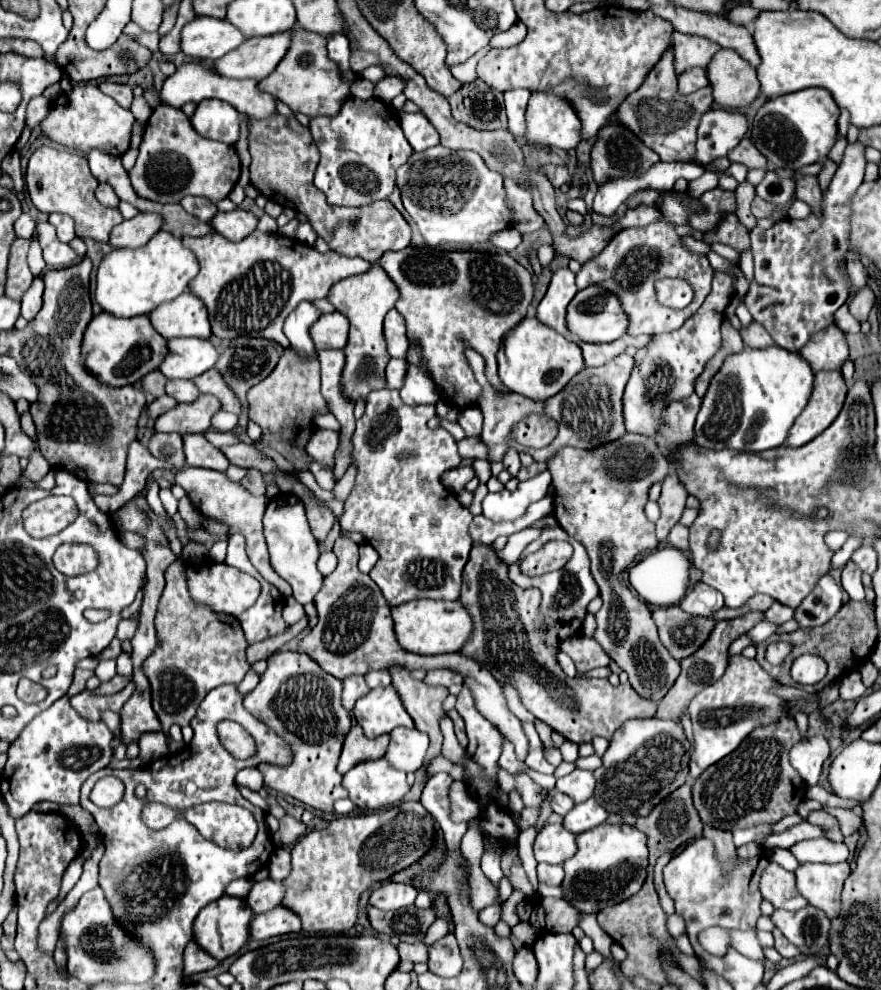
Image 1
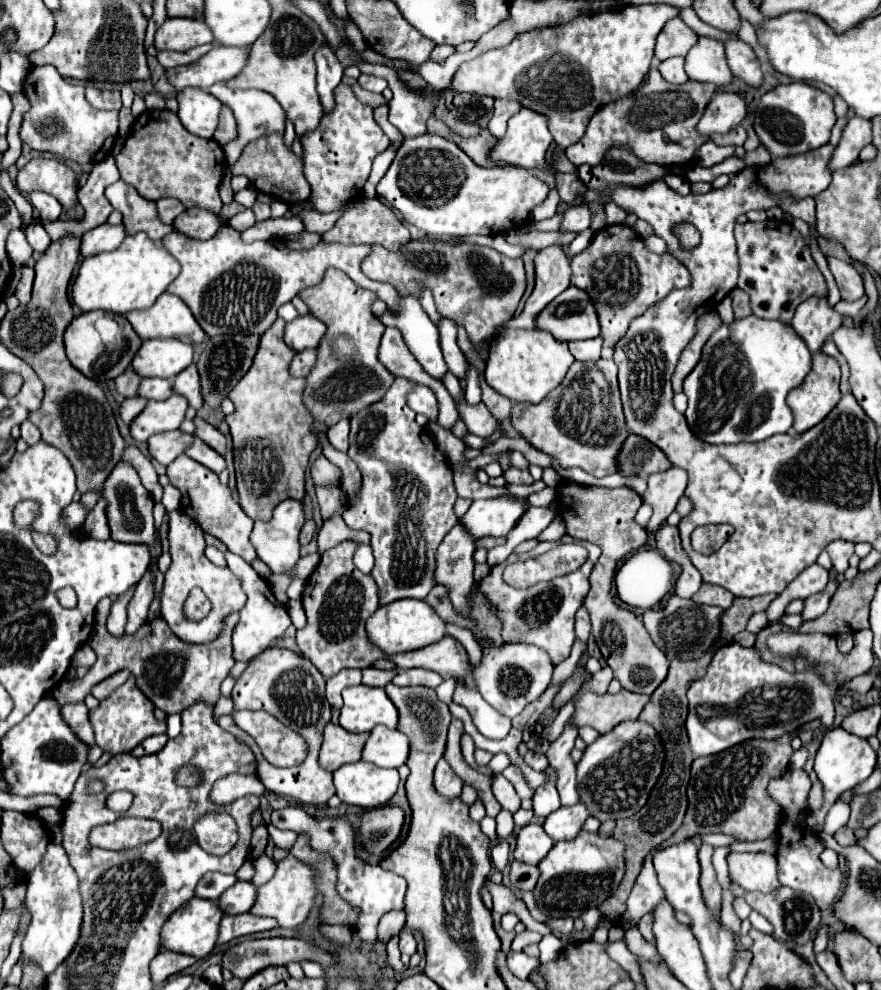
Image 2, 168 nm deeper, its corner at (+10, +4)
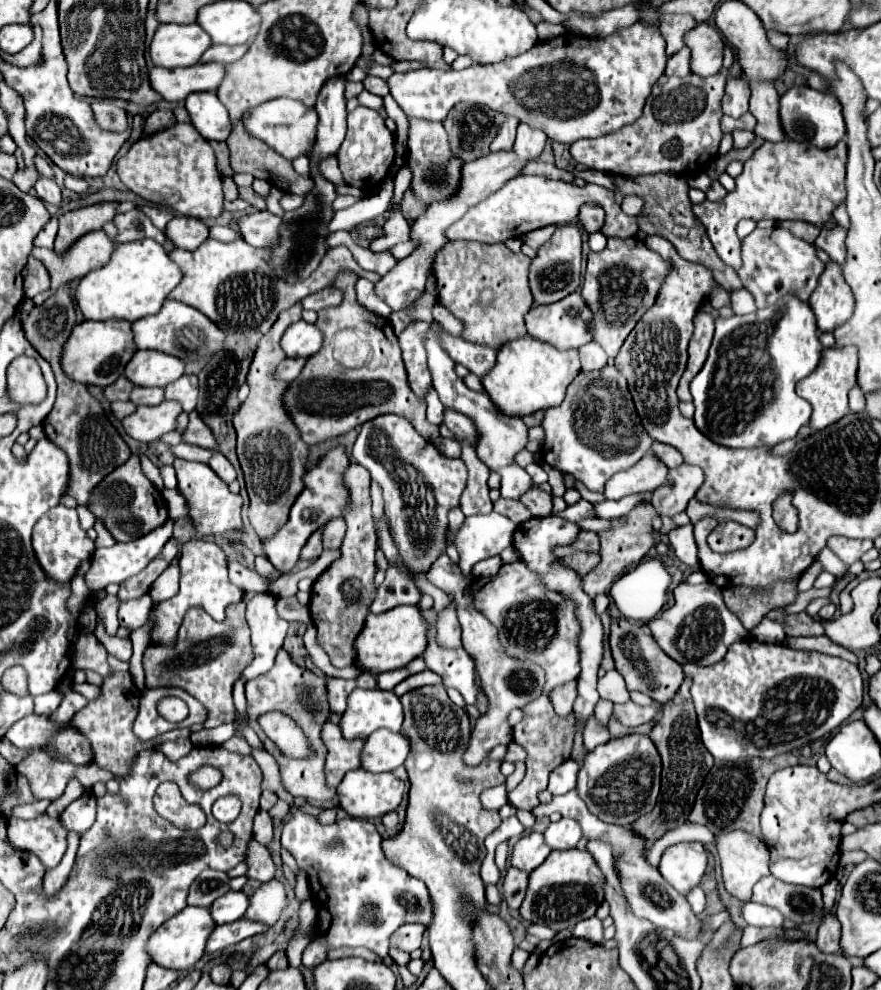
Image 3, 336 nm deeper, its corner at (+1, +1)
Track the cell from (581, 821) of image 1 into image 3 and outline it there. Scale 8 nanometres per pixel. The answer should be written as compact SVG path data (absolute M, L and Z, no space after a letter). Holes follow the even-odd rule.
M560 819L558 823L550 823L544 831L544 841L554 851L574 849L582 837L582 829L572 819Z

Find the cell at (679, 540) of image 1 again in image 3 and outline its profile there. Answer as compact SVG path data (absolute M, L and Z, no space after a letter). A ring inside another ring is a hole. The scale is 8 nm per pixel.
M690 521L690 523L686 523L684 527L676 527L676 529L672 529L672 531L668 533L668 537L670 537L670 547L674 549L676 557L678 557L680 561L684 561L688 567L692 567L692 565L698 563L698 557L696 557L698 551L696 551L696 543L694 543L692 531L694 531L694 523Z

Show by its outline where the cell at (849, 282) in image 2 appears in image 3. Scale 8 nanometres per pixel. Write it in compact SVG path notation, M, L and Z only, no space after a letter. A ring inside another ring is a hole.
M834 225L832 229L830 227L822 227L820 229L820 235L816 237L816 247L818 249L824 249L832 261L844 265L844 259L846 259L846 229L840 227L840 225Z

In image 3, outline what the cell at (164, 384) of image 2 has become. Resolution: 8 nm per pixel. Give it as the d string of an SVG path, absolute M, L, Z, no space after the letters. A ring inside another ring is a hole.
M134 387L130 393L130 401L134 405L158 405L162 403L162 389L160 387Z

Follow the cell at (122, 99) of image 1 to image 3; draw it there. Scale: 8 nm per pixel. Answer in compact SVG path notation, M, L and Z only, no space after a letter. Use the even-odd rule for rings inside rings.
M94 99L94 101L92 101L92 111L94 111L96 123L98 123L100 129L104 129L104 131L122 133L122 131L128 129L126 113L124 113L122 109L118 109L112 101Z

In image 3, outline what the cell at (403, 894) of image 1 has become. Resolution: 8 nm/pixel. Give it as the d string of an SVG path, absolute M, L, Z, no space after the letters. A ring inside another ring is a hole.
M294 811L294 815L284 823L282 831L282 847L296 859L298 867L306 871L312 901L318 911L316 921L316 937L309 943L302 953L302 965L304 967L316 967L326 961L326 955L330 949L336 947L366 947L381 959L388 957L388 939L390 935L404 923L432 923L432 899L426 889L426 885L408 875L402 867L396 867L388 861L382 847L382 837L376 831L374 823L368 819L342 819L334 821L332 825L320 825L316 817L306 815L302 811ZM332 841L340 841L338 847L330 847ZM320 855L320 861L312 861Z

